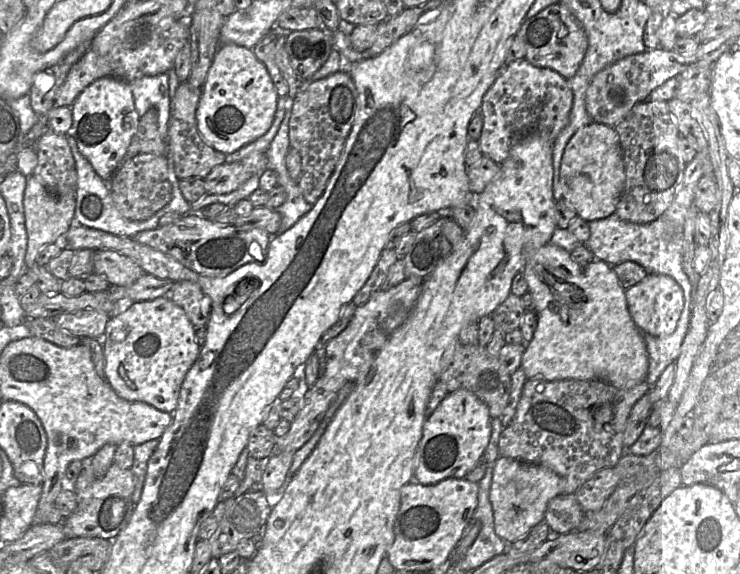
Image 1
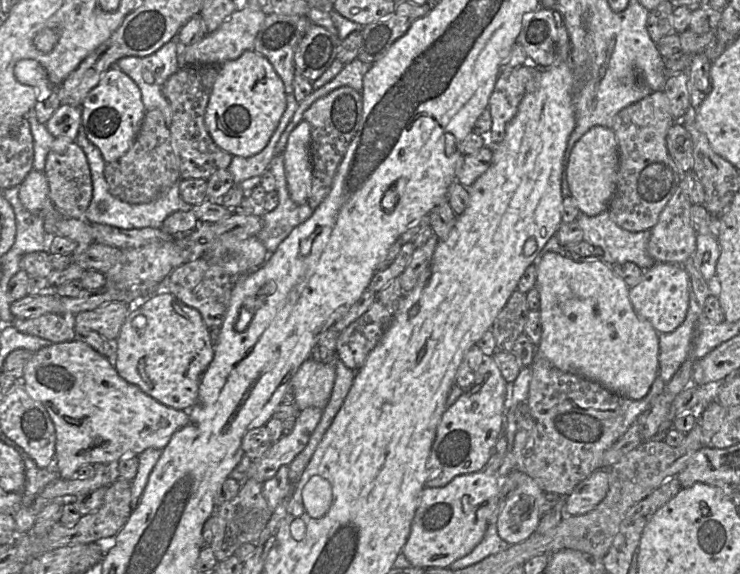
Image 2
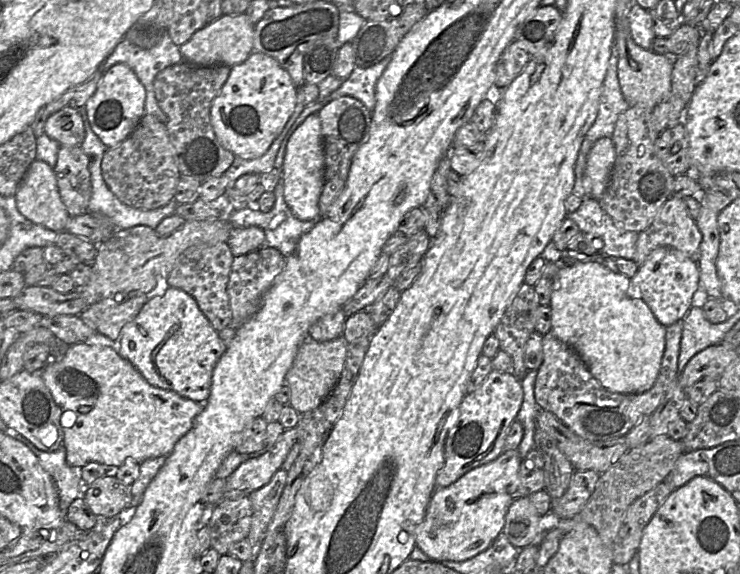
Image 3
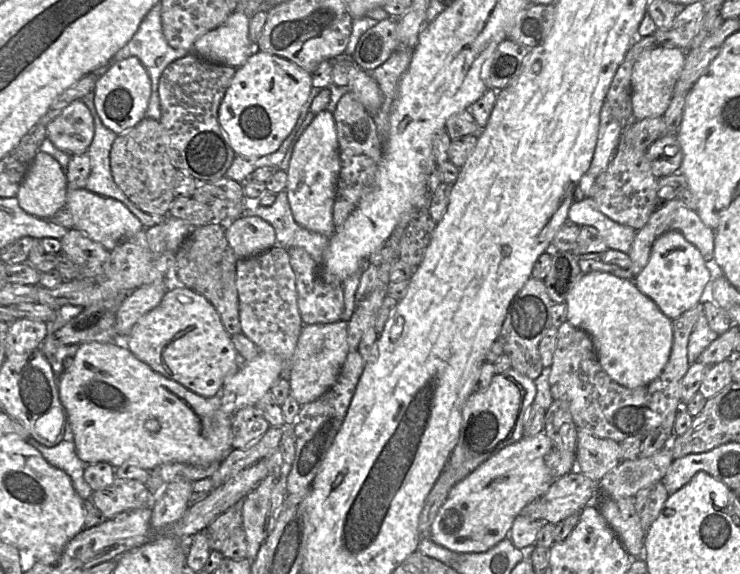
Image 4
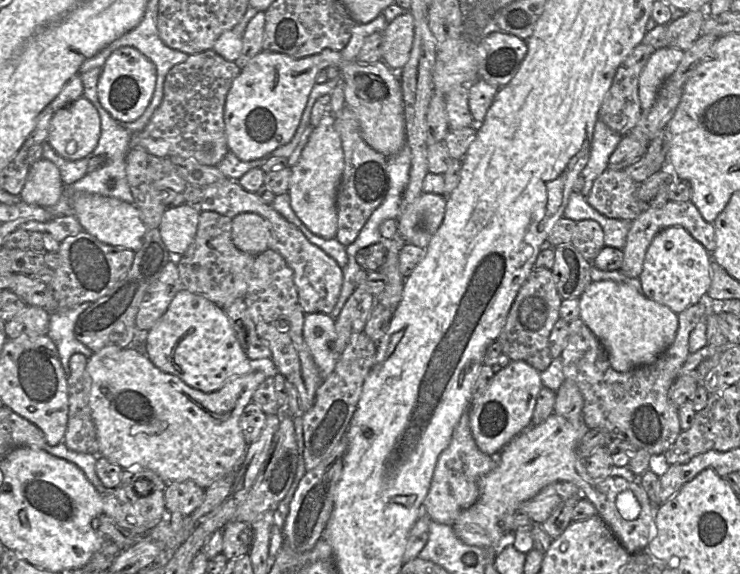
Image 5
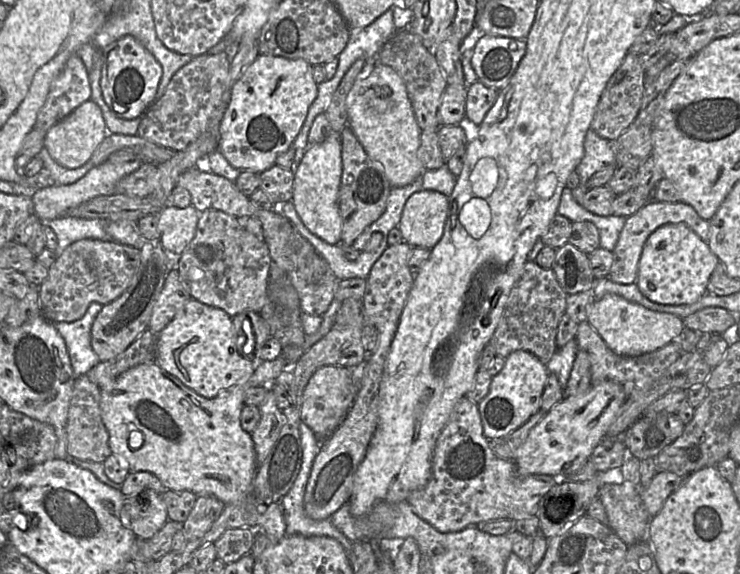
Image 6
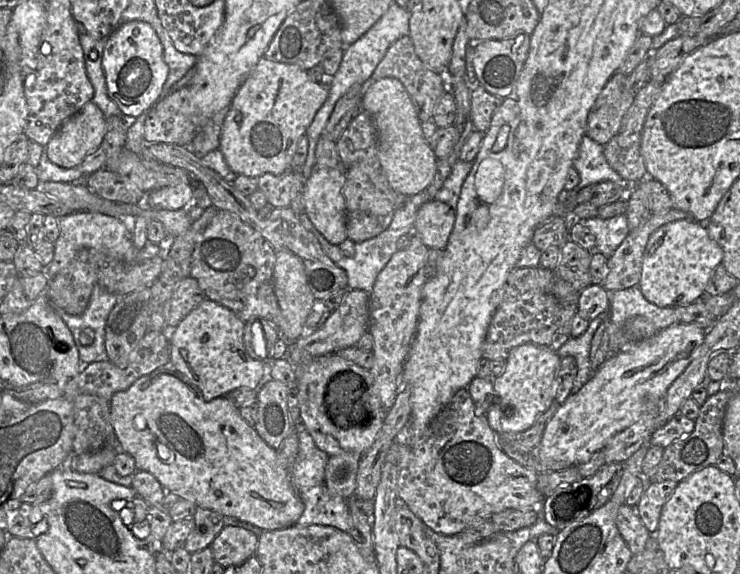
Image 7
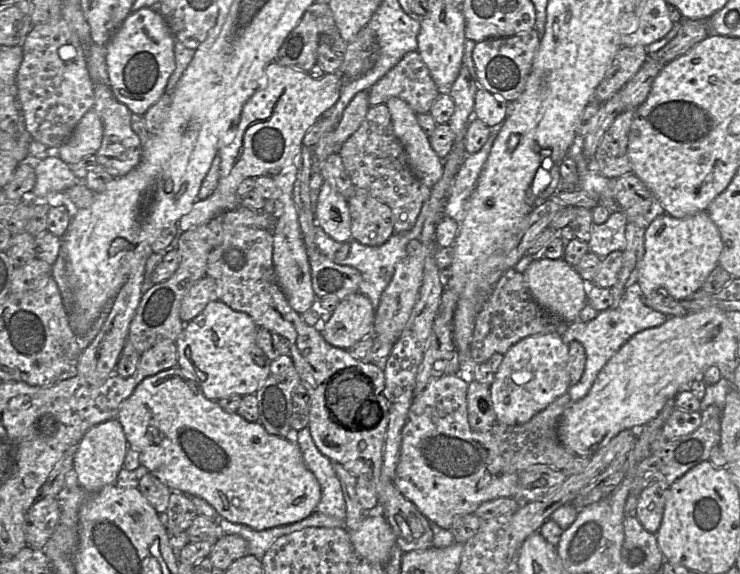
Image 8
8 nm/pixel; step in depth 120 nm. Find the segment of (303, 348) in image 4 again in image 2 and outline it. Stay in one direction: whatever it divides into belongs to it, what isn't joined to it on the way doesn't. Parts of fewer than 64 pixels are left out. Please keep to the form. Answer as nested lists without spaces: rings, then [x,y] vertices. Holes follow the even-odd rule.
[[[308,358],[290,380],[294,392],[294,404],[300,411],[308,407],[325,408],[329,402],[335,378],[335,363],[322,363]]]

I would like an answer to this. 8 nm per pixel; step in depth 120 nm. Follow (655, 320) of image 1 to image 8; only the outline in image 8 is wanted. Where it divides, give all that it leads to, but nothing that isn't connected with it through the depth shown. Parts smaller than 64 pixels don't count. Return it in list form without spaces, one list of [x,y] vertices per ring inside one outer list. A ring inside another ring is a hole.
[[[708,211],[685,218],[666,213],[655,218],[644,234],[644,255],[640,263],[637,289],[642,296],[666,293],[682,301],[700,290],[710,273],[719,265],[723,242]]]

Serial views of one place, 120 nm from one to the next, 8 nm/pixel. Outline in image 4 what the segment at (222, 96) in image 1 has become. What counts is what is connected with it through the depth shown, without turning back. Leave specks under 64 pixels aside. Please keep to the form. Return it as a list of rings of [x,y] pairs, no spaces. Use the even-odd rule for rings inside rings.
[[[255,50],[247,62],[237,68],[218,111],[218,120],[236,155],[257,158],[279,149],[296,126],[302,106],[312,89],[312,73],[283,57]]]

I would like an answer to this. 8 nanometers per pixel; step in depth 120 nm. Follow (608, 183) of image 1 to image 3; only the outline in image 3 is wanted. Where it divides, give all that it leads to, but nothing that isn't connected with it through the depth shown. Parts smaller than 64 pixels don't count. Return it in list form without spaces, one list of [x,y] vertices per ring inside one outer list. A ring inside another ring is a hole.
[[[612,138],[598,139],[591,147],[586,160],[583,175],[585,197],[599,200],[604,194],[612,168],[616,159],[616,151]]]

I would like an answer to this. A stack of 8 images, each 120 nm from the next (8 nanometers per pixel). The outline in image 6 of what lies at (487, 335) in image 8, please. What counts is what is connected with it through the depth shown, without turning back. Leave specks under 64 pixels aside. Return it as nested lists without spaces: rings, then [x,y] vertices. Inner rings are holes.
[[[527,261],[520,278],[510,291],[502,316],[488,345],[495,350],[498,357],[506,358],[514,351],[523,350],[532,353],[544,365],[547,365],[558,349],[556,344],[557,330],[561,318],[566,313],[567,296],[557,281],[552,268],[543,269],[535,261]]]

